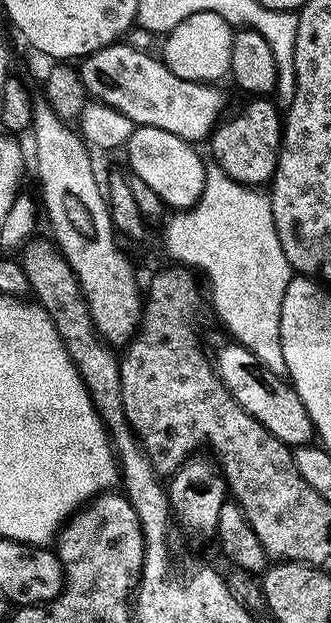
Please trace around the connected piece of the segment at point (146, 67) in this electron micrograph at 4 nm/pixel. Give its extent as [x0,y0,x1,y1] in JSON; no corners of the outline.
[77,42,224,142]

